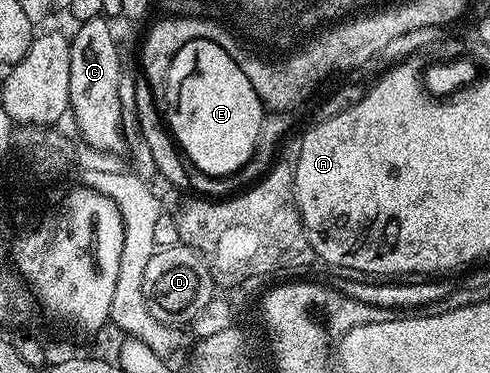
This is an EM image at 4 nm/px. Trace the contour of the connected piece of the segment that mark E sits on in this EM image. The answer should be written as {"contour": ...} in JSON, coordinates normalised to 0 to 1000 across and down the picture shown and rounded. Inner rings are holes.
{"contour":[[[398,107],[394,113],[384,113],[382,121],[373,123],[373,129],[357,145],[357,155],[349,166],[345,204],[337,214],[333,300],[341,314],[341,343],[353,373],[365,389],[376,426],[384,432],[384,437],[396,440],[406,456],[420,461],[427,472],[471,472],[476,464],[486,461],[504,432],[516,424],[516,405],[524,389],[529,349],[533,346],[533,327],[537,319],[535,273],[516,257],[514,236],[508,236],[508,225],[504,225],[500,209],[492,204],[492,193],[486,193],[484,182],[478,182],[476,164],[480,161],[471,155],[471,145],[463,145],[463,134],[455,134],[455,123],[447,123],[429,107]]]}

